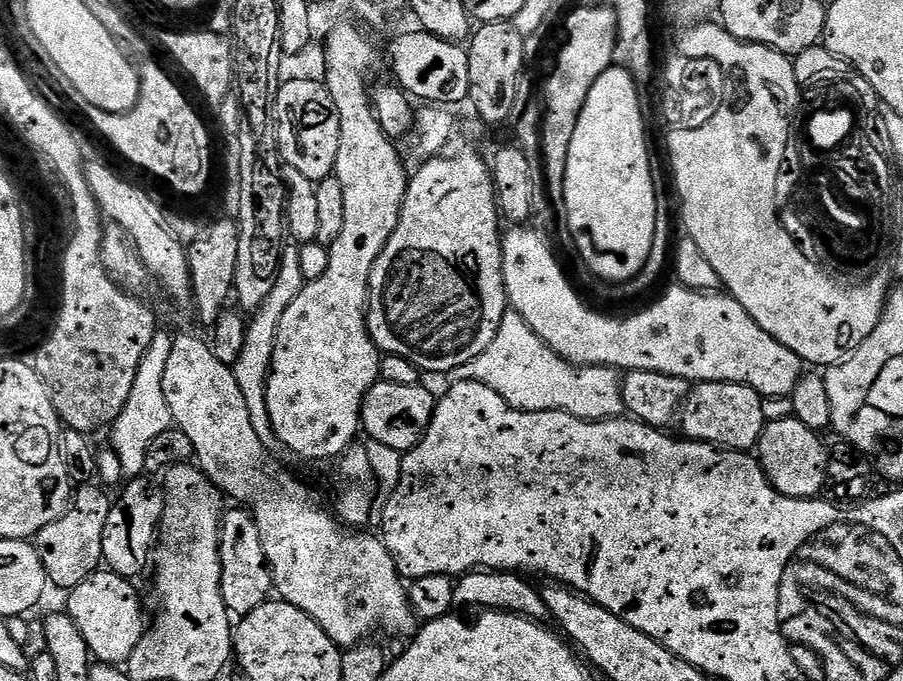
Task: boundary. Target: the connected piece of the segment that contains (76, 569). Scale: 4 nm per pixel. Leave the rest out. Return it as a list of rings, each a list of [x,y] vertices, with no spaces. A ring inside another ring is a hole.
[[[92,482],[79,485],[70,497],[67,510],[34,537],[36,553],[42,558],[48,583],[53,589],[77,588],[101,567],[104,559],[102,534],[106,534],[106,518],[110,518],[112,500],[103,492],[103,487],[95,488],[94,485]]]

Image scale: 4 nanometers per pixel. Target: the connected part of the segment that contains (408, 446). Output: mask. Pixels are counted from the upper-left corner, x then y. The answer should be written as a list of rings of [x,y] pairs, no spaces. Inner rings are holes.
[[[378,382],[369,390],[360,407],[360,423],[368,440],[382,442],[382,446],[390,446],[390,450],[398,450],[402,454],[418,446],[418,442],[426,434],[436,409],[437,397],[431,396],[424,389],[423,383],[414,386],[398,386]]]

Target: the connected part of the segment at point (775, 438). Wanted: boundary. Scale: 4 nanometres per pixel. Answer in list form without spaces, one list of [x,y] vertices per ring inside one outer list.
[[[795,418],[765,423],[758,445],[758,459],[768,476],[768,482],[782,495],[811,500],[823,493],[820,491],[823,490],[824,484],[826,488],[829,483],[828,448],[820,439],[817,433],[811,432],[802,421]]]

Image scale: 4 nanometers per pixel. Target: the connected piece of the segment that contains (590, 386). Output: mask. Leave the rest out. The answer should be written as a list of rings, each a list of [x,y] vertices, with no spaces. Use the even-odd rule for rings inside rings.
[[[507,311],[498,326],[498,334],[470,362],[446,374],[452,384],[463,380],[482,382],[494,394],[502,394],[510,406],[523,412],[569,412],[583,420],[619,420],[625,415],[622,402],[622,376],[617,369],[593,364],[572,364],[546,346],[538,334],[518,313]]]

